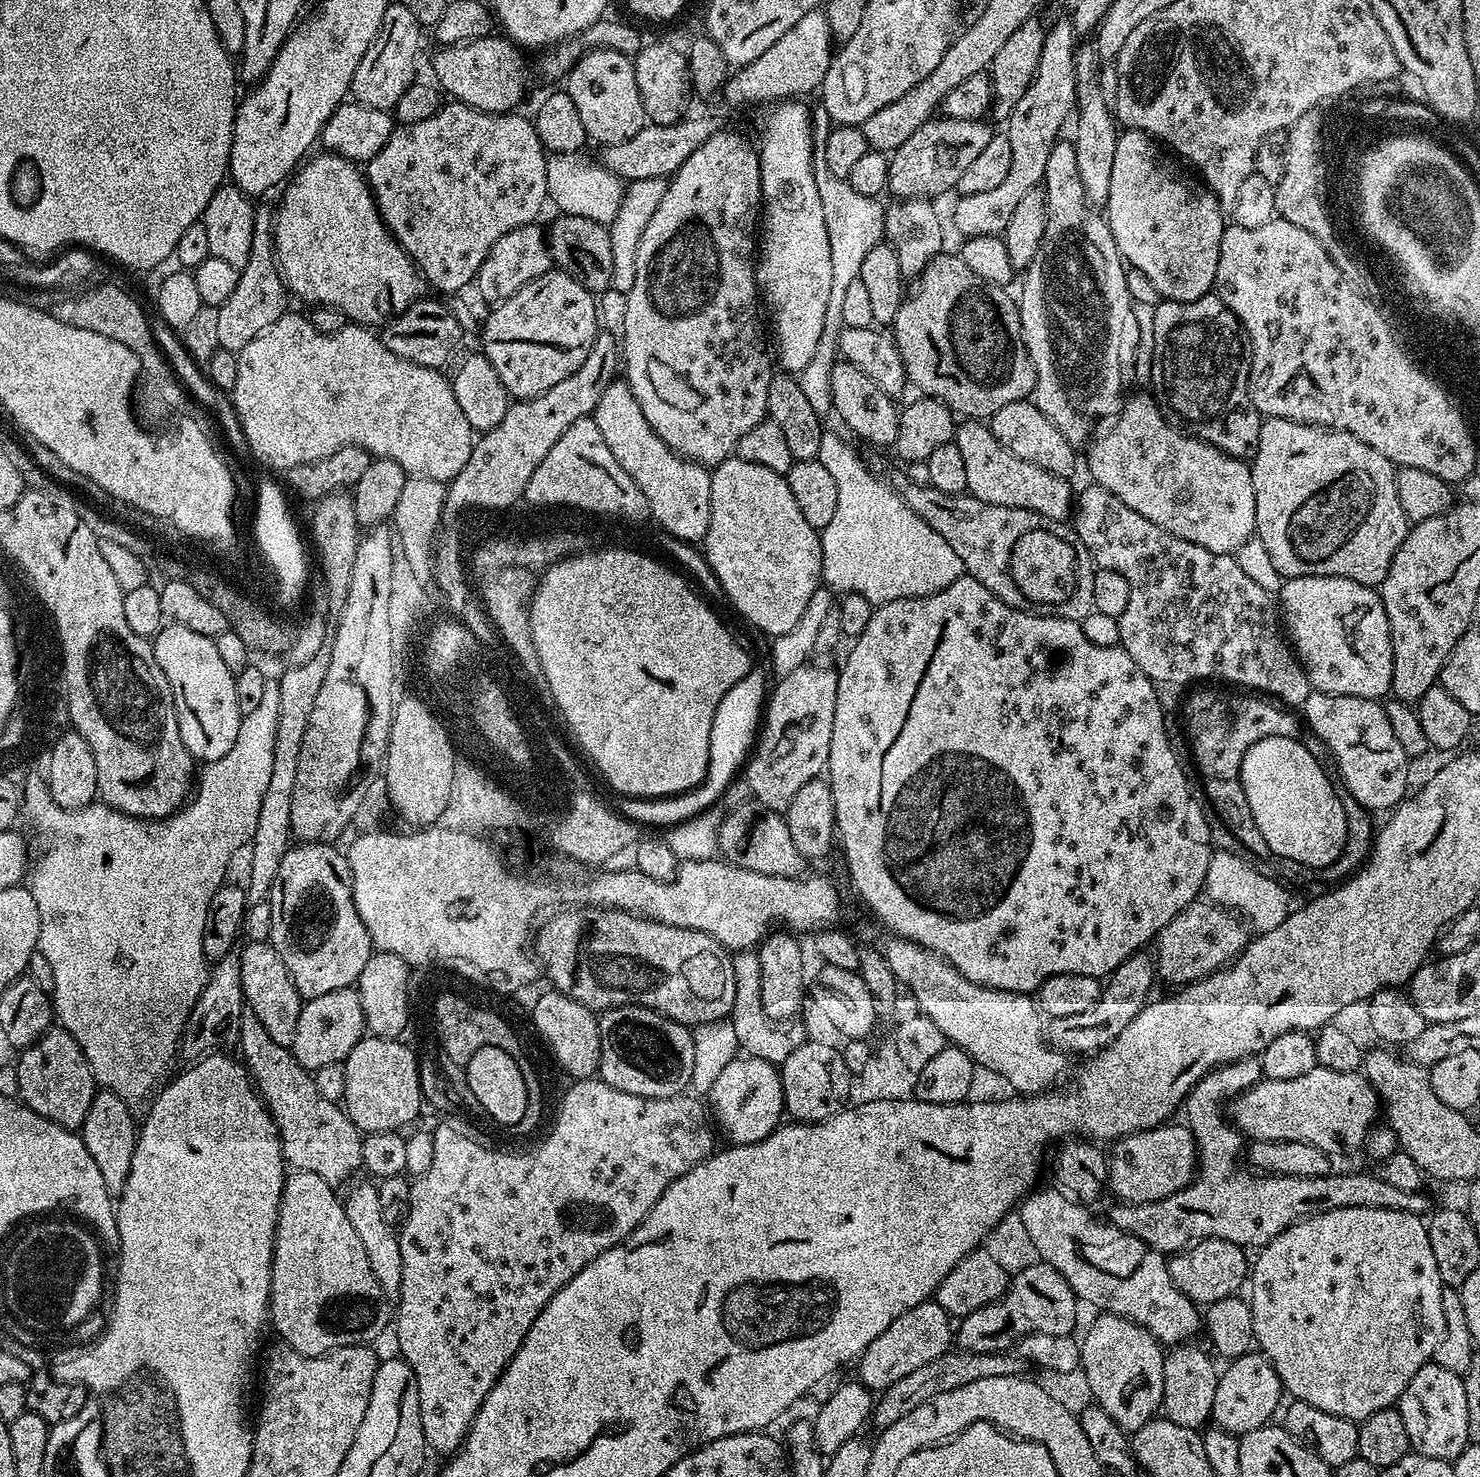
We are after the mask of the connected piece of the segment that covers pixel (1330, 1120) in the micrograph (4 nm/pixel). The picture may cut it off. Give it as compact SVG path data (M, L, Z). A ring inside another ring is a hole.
M1319 1066L1298 1078L1262 1078L1230 1104L1231 1123L1245 1137L1310 1142L1329 1154L1363 1149L1368 1132L1377 1123L1376 1112L1378 1116L1376 1091L1360 1072L1339 1072Z

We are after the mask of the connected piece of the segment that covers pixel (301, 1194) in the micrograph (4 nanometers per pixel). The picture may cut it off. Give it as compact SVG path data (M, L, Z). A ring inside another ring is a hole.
M293 1171L284 1181L282 1198L280 1199L280 1209L276 1219L276 1237L272 1247L272 1277L270 1278L270 1298L268 1299L268 1314L270 1324L276 1327L276 1332L283 1343L288 1344L294 1351L303 1356L325 1356L328 1352L336 1348L348 1348L352 1344L371 1345L372 1340L376 1340L384 1331L390 1328L390 1312L384 1309L386 1297L384 1291L378 1286L378 1278L374 1278L374 1270L370 1270L370 1262L366 1259L366 1250L362 1246L362 1238L354 1231L354 1226L350 1226L350 1218L346 1218L341 1197L336 1197L337 1189L331 1184L327 1184L318 1174L309 1172Z

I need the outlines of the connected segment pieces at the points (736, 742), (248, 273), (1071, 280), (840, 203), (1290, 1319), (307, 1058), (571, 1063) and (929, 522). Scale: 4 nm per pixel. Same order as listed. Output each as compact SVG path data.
M759 670L748 672L746 678L742 678L742 682L734 682L734 686L730 686L730 690L722 694L722 702L718 702L718 710L714 714L714 722L710 730L708 769L704 775L704 781L674 796L621 799L622 802L618 806L619 814L640 826L643 824L675 826L713 807L727 792L728 785L733 783L737 775L735 772L745 767L762 727L762 713L766 707L766 697L769 692L770 680L768 684L767 678Z
M257 211L254 222L254 242L252 253L244 268L239 269L238 286L234 286L234 294L226 298L226 302L218 308L218 342L220 347L239 354L258 334L262 334L278 318L289 311L290 293L284 279L280 277L280 269L276 267L274 251L274 216L271 211Z
M1071 139L1057 140L1047 159L1042 187L1048 198L1048 221L1038 254L1023 273L1024 285L1018 295L1020 329L1030 362L1036 371L1034 403L1073 446L1084 446L1093 435L1096 420L1120 415L1126 393L1124 383L1136 368L1136 347L1140 344L1140 320L1126 286L1128 268L1114 242L1107 219L1088 203L1082 177L1078 174L1076 145Z
M818 104L811 109L812 118L812 143L813 143L813 168L815 181L818 183L819 198L822 199L823 217L826 219L827 238L830 241L830 295L826 302L826 318L822 338L818 338L818 346L814 349L814 358L798 373L798 379L806 398L810 398L810 406L821 414L831 413L832 391L830 391L830 378L832 366L837 363L840 350L840 332L844 329L843 303L852 280L859 279L862 261L866 254L876 244L881 243L884 236L885 207L877 198L864 194L858 194L850 187L847 180L842 180L831 174L825 162L825 144L833 127L829 118L829 111Z
M1335 1208L1297 1220L1282 1234L1275 1236L1270 1243L1263 1245L1259 1252L1260 1257L1257 1260L1255 1257L1250 1268L1250 1303L1254 1318L1255 1343L1263 1356L1274 1366L1281 1389L1287 1395L1289 1392L1292 1400L1310 1402L1310 1406L1318 1406L1318 1410L1326 1410L1326 1414L1338 1414L1342 1418L1359 1422L1370 1418L1370 1414L1378 1414L1378 1410L1393 1407L1399 1401L1402 1390L1410 1386L1410 1378L1414 1378L1421 1366L1435 1357L1438 1342L1444 1336L1442 1294L1445 1284L1439 1276L1434 1250L1431 1249L1428 1224L1417 1213L1373 1208Z
M355 987L330 990L330 994L318 994L318 998L304 1000L298 1014L298 1026L294 1026L291 1042L292 1058L315 1074L330 1062L342 1062L366 1035L362 998Z
M552 990L537 998L530 1024L532 1028L539 1025L540 1029L535 1032L544 1032L544 1036L548 1036L548 1045L556 1048L552 1060L557 1065L561 1064L572 1078L592 1078L597 1075L600 1066L600 1022L593 1009L559 990Z
M904 482L904 485L899 485L898 491L906 506L914 510L914 514L918 514L918 518L922 518L926 526L938 530L938 534L942 534L942 538L950 542L954 554L962 558L967 575L982 582L982 586L986 586L986 590L994 593L1004 604L1018 608L1016 588L1002 572L1006 572L1006 554L1012 538L1018 536L1022 522L1028 520L1028 513L1024 518L1021 508L984 504L971 494L946 494L923 484Z

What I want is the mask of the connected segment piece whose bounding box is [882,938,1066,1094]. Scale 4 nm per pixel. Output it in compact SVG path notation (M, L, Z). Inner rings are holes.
M892 938L883 946L882 953L896 976L897 985L904 987L905 984L912 991L920 1007L917 1009L942 1030L949 1045L961 1048L981 1069L997 1072L1020 1094L1051 1089L1055 1085L1052 1083L1063 1074L1065 1053L1056 1051L1048 1043L1041 1013L1031 995L1003 992L970 982L953 964L913 940Z

